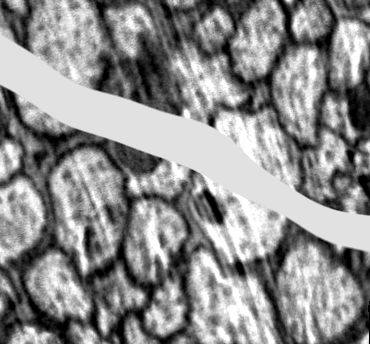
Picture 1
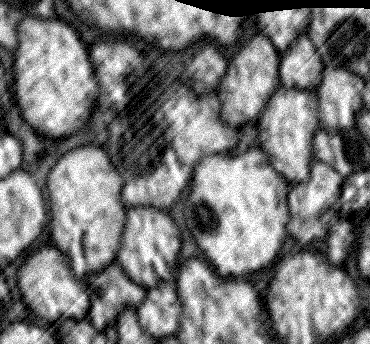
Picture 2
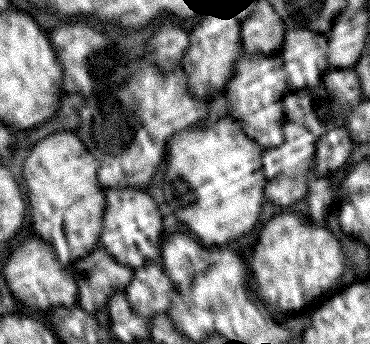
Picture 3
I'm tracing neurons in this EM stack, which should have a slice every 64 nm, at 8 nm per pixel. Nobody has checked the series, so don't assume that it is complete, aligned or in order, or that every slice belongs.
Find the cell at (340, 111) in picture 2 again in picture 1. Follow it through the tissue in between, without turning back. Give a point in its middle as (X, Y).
(351, 41)

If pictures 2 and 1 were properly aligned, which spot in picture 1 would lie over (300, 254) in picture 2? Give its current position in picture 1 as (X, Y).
(305, 244)

